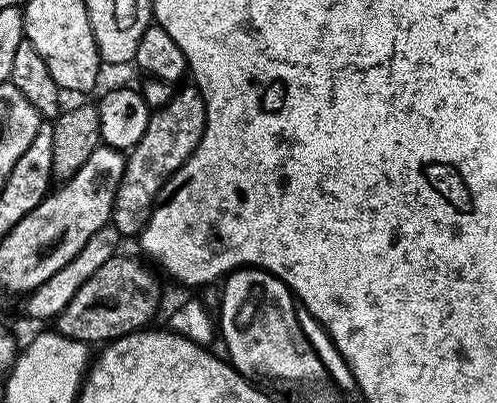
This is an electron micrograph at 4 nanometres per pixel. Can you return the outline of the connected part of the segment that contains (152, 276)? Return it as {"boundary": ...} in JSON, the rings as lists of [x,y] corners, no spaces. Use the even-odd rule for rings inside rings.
{"boundary":[[[122,256],[108,259],[108,263],[104,263],[104,267],[100,267],[100,271],[96,271],[96,275],[72,295],[72,299],[68,299],[68,307],[57,315],[57,332],[77,341],[109,343],[117,337],[139,332],[153,322],[150,320],[154,317],[154,308],[162,297],[159,274],[145,260]]]}

